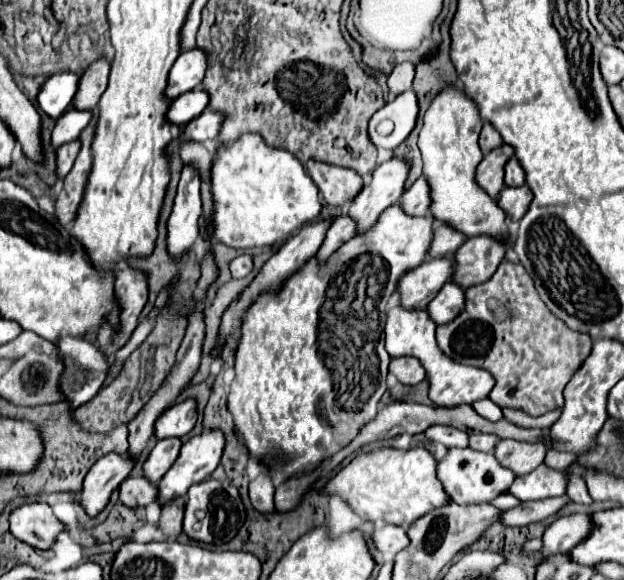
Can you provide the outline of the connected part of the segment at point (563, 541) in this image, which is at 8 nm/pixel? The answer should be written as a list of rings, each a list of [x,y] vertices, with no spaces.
[[[570,514],[564,518],[554,520],[546,532],[544,532],[544,550],[546,552],[570,552],[572,546],[576,546],[576,542],[580,542],[580,538],[584,538],[584,534],[588,534],[588,530],[592,530],[592,522],[588,522],[588,518],[592,518],[590,514]]]

